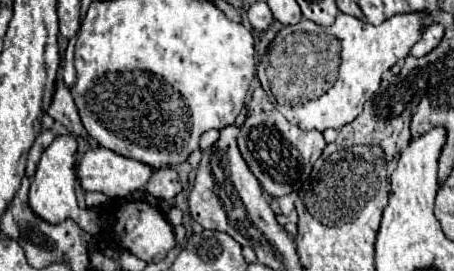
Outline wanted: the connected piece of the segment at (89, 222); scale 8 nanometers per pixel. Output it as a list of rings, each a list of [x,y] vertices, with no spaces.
[[[62,135],[56,137],[54,143],[42,153],[42,159],[38,163],[34,181],[30,185],[30,193],[28,193],[28,205],[34,211],[34,215],[38,215],[40,219],[56,225],[62,223],[64,219],[74,219],[86,233],[90,235],[98,235],[100,231],[108,231],[108,225],[103,221],[101,216],[92,210],[82,210],[76,203],[76,173],[74,173],[74,165],[76,165],[76,139],[72,135]]]

